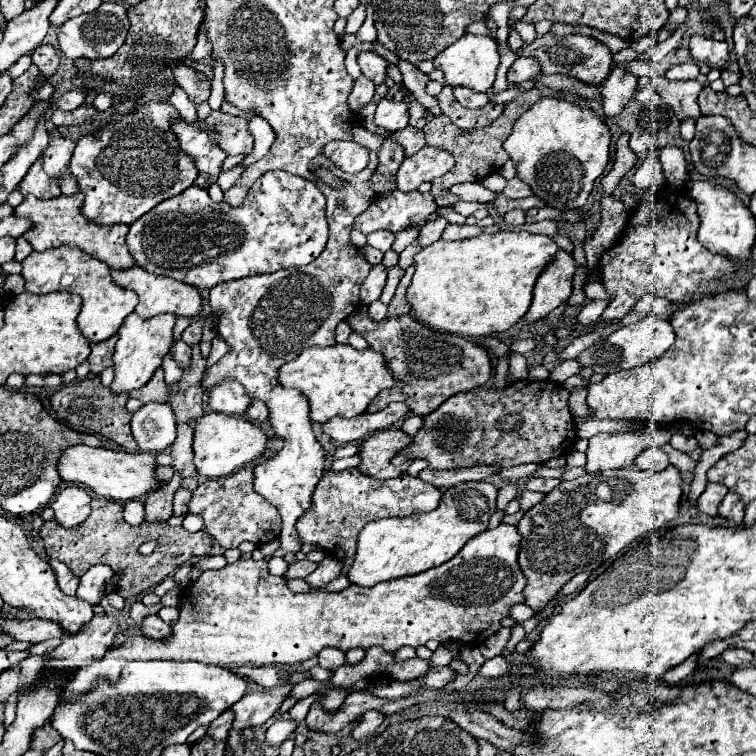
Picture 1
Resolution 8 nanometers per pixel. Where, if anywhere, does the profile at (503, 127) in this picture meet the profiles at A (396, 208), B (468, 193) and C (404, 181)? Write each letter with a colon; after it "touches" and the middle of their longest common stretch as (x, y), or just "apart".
A: touches (434, 199)
B: touches (460, 182)
C: touches (447, 152)

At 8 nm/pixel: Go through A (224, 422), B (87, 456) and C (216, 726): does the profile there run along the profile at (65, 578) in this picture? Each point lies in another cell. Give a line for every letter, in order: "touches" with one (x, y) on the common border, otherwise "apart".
A: apart
B: apart
C: apart

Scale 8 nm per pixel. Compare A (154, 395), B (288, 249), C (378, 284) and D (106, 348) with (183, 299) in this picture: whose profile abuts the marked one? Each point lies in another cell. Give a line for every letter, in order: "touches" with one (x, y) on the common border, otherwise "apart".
A: apart
B: touches (170, 278)
C: apart
D: apart

